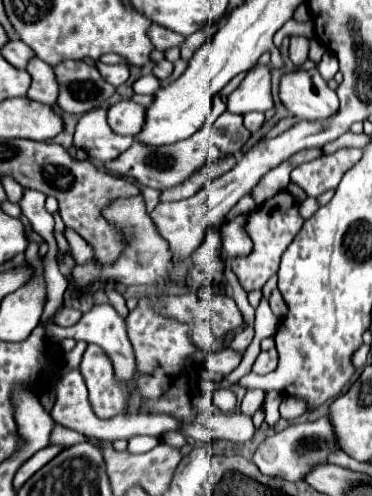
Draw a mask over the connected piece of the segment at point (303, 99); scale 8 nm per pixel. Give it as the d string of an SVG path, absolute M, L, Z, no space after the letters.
M311 69L311 71L295 71L295 73L283 75L281 85L279 85L279 97L285 103L287 111L293 117L301 119L301 121L329 119L331 113L337 113L337 109L339 109L339 99L335 95L335 91L327 87L325 79L319 75L317 69Z

